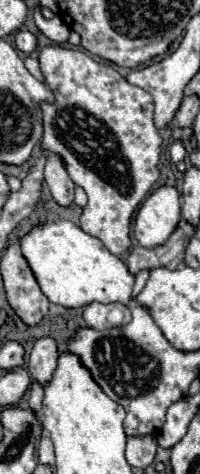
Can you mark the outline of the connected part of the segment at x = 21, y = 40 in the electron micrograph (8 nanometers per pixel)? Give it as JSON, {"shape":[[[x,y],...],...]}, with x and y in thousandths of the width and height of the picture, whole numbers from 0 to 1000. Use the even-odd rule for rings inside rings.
{"shape":[[[90,65],[90,70],[80,70],[80,99],[90,99],[110,112],[150,116],[150,112],[180,103],[180,78],[170,78],[150,65]]]}

